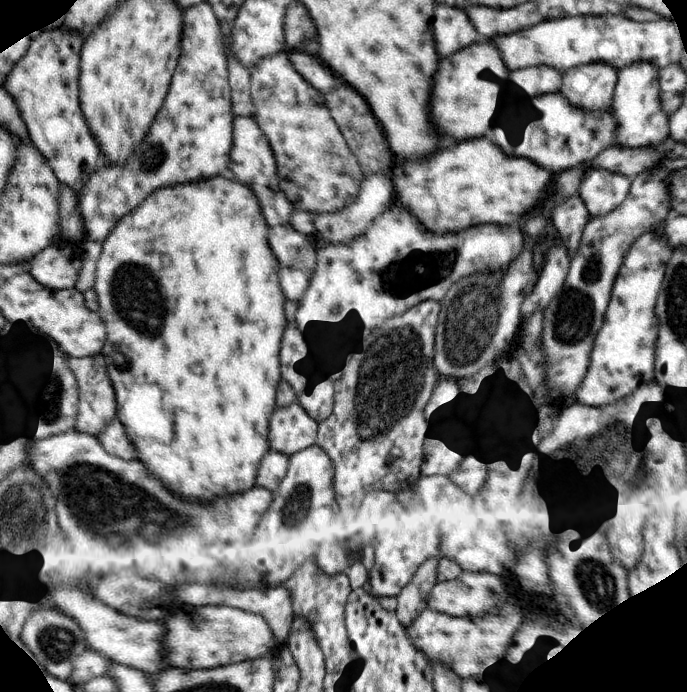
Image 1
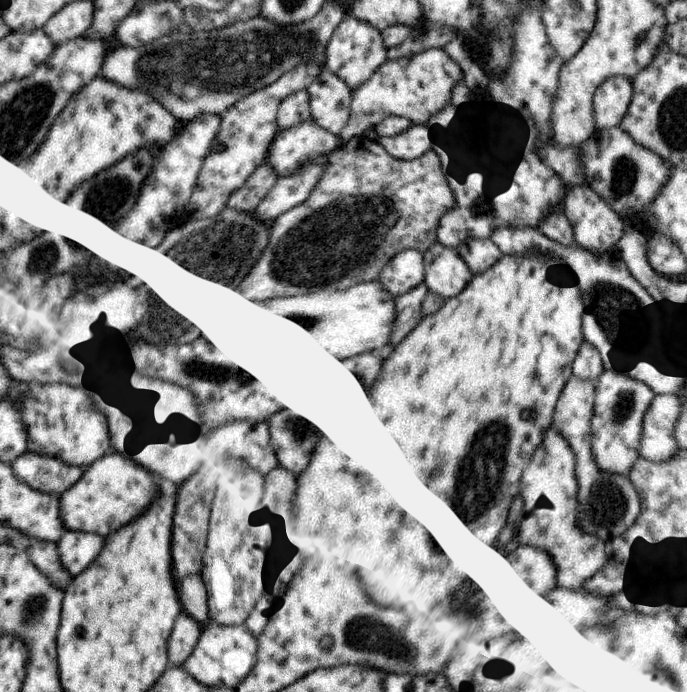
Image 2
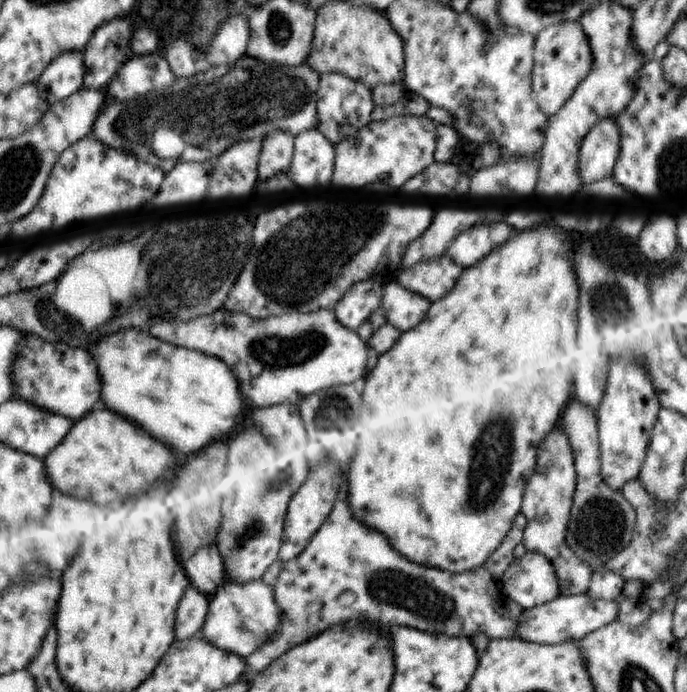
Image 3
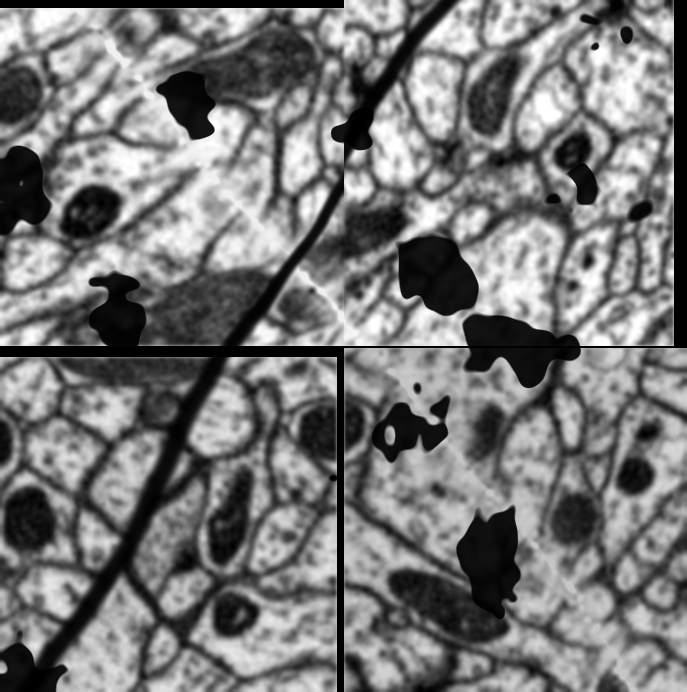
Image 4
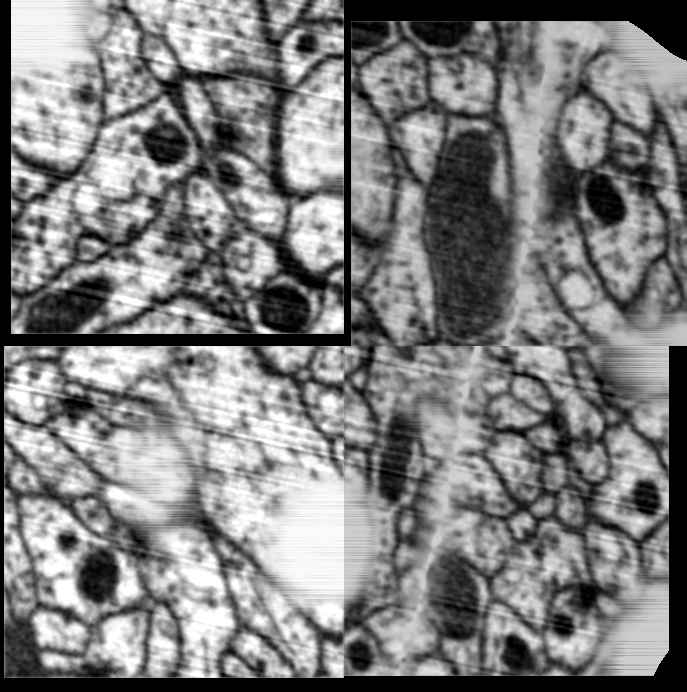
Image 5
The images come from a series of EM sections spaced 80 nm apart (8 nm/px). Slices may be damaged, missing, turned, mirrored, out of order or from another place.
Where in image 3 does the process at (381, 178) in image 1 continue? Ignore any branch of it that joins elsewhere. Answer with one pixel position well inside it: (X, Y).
(283, 427)

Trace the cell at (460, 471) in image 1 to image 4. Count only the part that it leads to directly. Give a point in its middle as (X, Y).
(296, 105)

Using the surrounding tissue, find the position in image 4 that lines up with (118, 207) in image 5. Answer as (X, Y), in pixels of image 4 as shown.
(329, 620)

